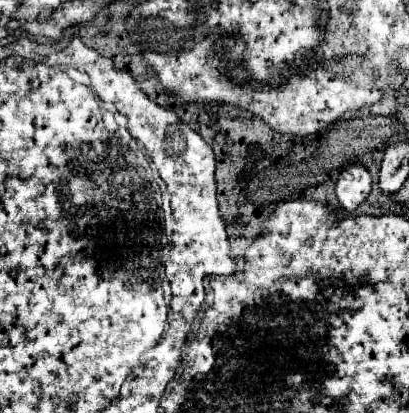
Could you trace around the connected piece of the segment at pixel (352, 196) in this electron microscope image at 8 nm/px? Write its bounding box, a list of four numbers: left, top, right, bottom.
[337,164,371,210]

